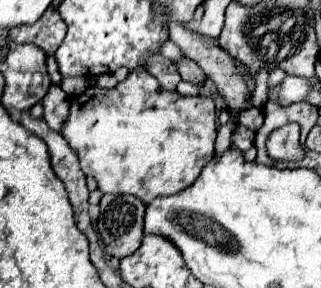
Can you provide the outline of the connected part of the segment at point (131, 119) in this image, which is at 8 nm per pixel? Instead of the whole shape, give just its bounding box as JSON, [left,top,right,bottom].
[62,70,216,204]

